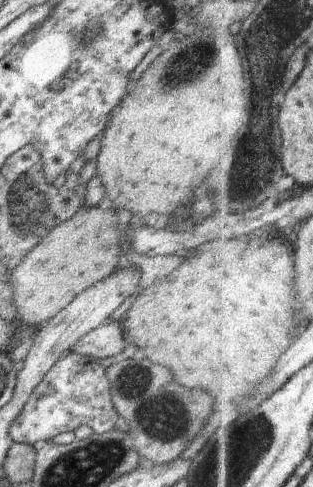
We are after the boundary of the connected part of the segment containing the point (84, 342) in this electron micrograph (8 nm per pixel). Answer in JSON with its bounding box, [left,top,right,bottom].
[70,322,126,359]

